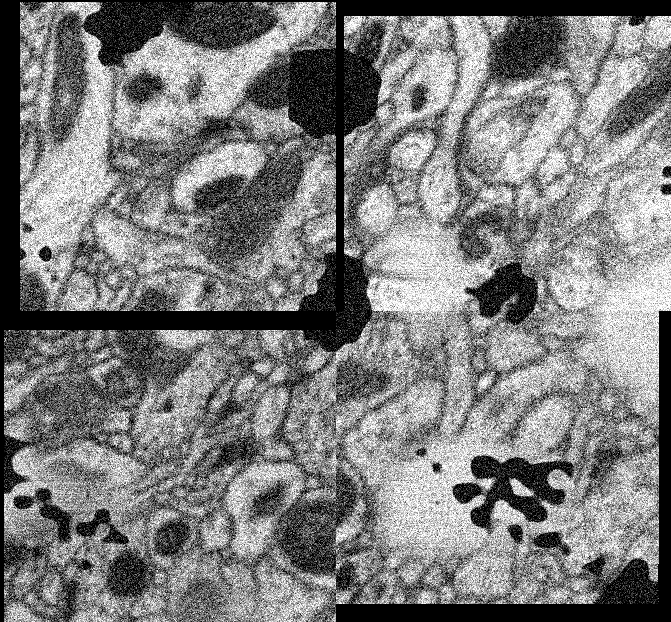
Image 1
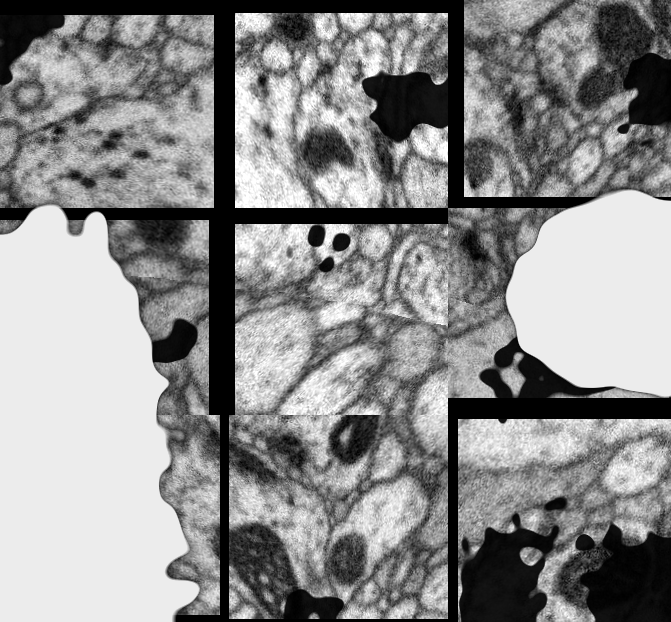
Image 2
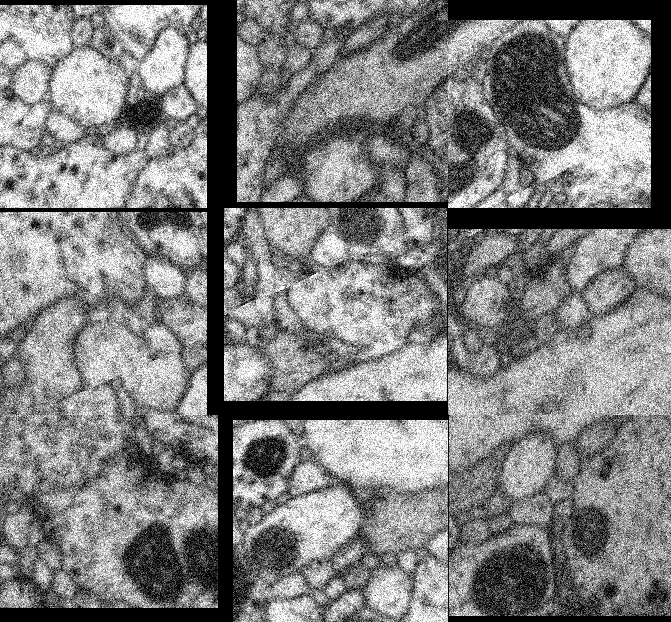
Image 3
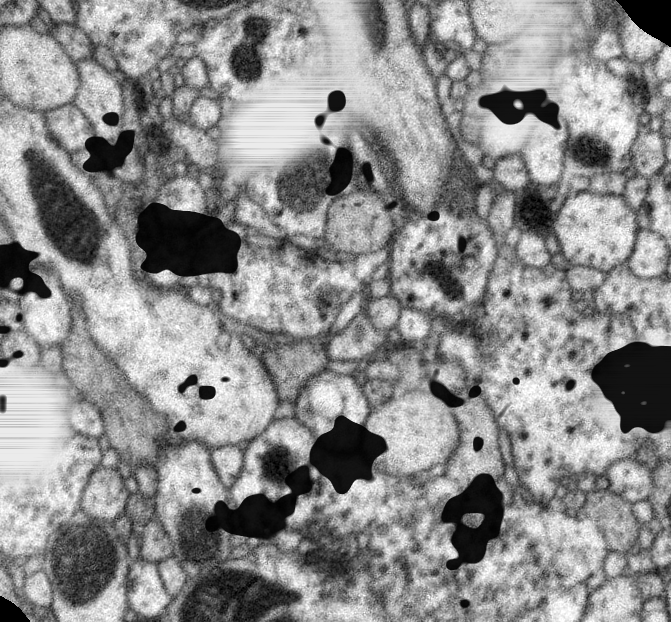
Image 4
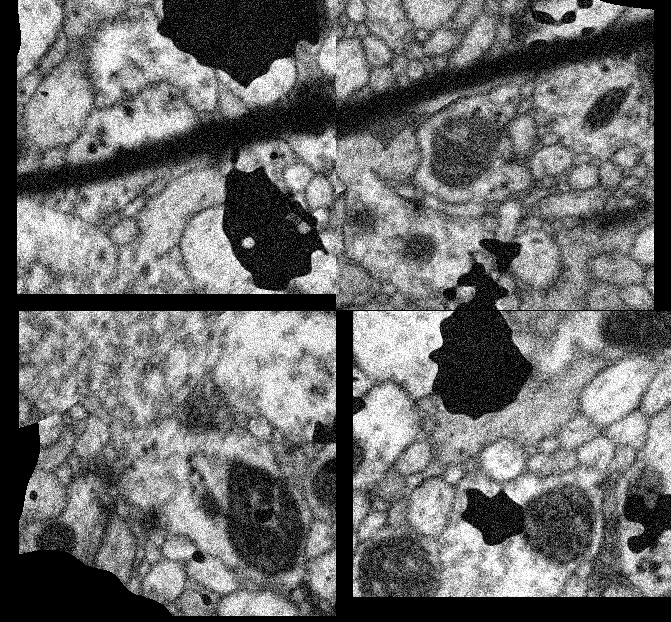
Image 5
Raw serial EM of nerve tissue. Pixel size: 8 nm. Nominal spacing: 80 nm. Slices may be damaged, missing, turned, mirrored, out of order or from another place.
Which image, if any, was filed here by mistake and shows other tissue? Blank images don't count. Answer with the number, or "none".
1

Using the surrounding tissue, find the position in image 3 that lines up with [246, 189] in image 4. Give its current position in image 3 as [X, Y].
[438, 231]

